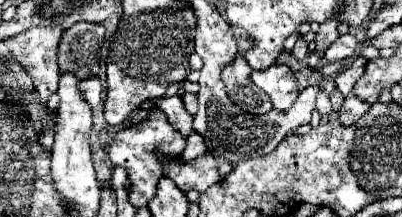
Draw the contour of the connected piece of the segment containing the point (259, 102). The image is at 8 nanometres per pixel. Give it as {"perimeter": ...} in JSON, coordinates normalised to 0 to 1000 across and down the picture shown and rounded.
{"perimeter":[[[592,244],[582,263],[577,290],[552,309],[552,373],[562,392],[567,447],[582,484],[592,484],[597,502],[607,502],[612,521],[662,521],[677,502],[672,456],[662,447],[662,429],[652,429],[627,373],[622,373],[622,300],[607,272],[602,244]]]}

